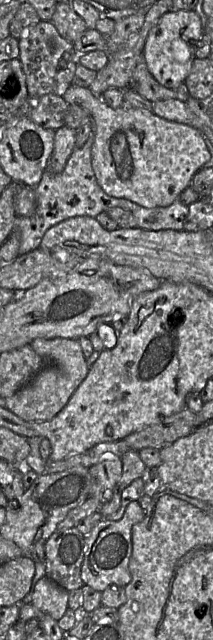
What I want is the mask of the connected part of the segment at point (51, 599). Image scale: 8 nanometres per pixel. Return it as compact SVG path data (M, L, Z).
M44 576L34 587L31 604L59 621L68 609L68 601L69 592Z

